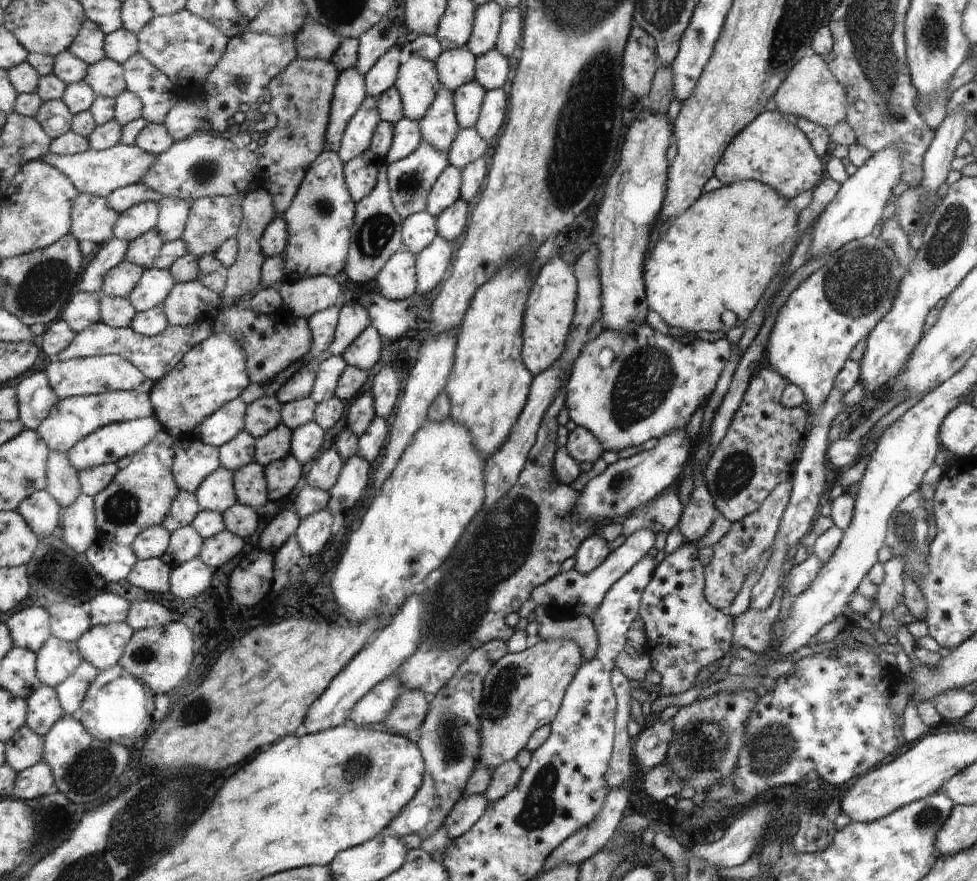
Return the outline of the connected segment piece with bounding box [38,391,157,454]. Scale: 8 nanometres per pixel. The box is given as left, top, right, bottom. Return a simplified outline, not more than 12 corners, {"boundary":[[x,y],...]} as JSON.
{"boundary":[[150,393],[59,401],[38,432],[69,454],[103,427],[156,416]]}

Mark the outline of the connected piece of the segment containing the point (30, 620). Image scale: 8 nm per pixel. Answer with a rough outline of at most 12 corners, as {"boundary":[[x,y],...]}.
{"boundary":[[21,610],[8,625],[17,647],[38,654],[54,636],[51,612]]}

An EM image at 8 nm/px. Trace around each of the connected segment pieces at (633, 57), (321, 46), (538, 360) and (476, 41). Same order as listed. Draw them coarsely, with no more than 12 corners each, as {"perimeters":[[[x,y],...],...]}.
{"perimeters":[[[634,25],[624,52],[624,86],[650,97],[658,44]],[[311,20],[295,36],[301,58],[331,61],[338,33]],[[562,259],[542,266],[524,310],[535,376],[562,358],[577,306]],[[495,1],[475,12],[466,45],[477,58],[495,48],[503,9]]]}

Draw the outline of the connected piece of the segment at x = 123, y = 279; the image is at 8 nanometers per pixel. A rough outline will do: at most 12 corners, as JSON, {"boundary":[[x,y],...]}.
{"boundary":[[126,260],[107,275],[103,293],[130,297],[147,270]]}

